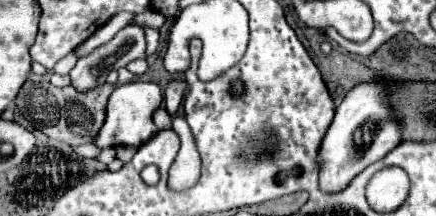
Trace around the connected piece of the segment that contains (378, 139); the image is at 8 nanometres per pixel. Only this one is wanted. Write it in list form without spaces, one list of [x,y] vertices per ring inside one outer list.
[[[359,84],[345,96],[341,106],[335,110],[335,118],[317,152],[321,192],[343,192],[359,172],[363,172],[369,164],[381,160],[389,150],[399,144],[401,130],[393,122],[389,108],[383,106],[379,96],[381,92],[383,88],[377,84]]]

